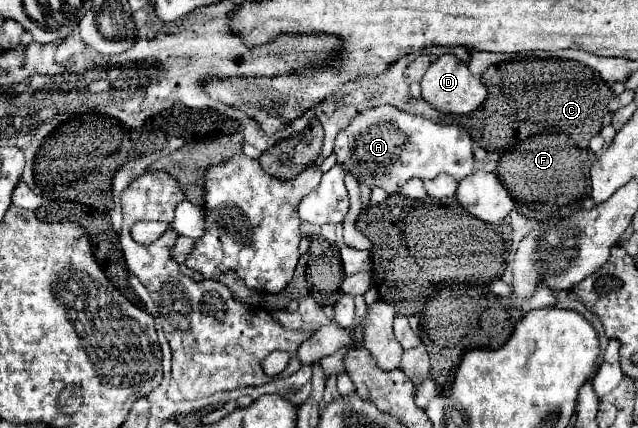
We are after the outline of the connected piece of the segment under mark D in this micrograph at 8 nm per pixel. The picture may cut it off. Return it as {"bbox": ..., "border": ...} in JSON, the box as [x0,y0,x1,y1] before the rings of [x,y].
{"bbox":[421,53,487,115],"border":[[[451,53],[441,55],[437,61],[429,65],[427,73],[421,79],[421,91],[423,91],[423,99],[431,103],[435,109],[443,113],[457,113],[457,115],[475,111],[487,97],[487,87],[481,83],[479,75],[473,75],[467,69],[467,65]]]}

